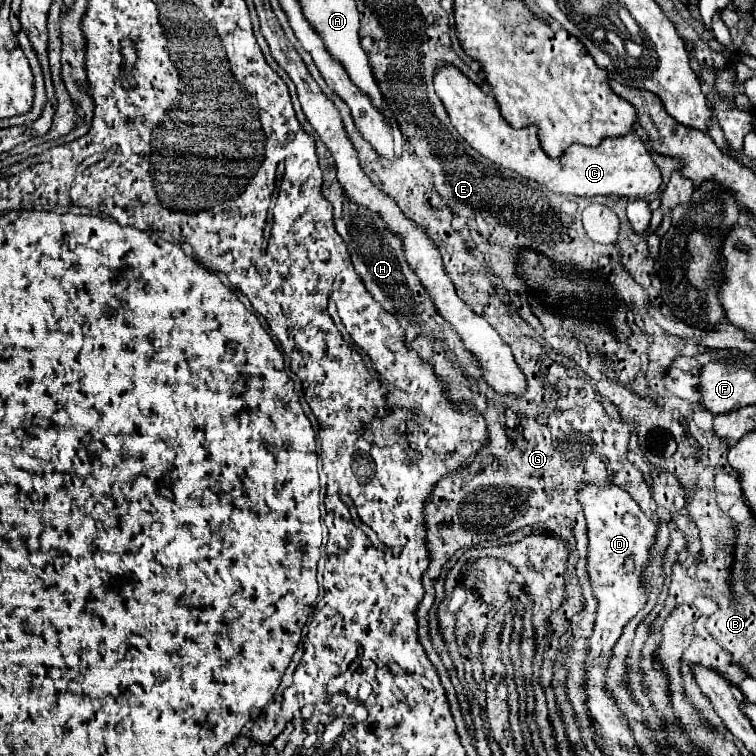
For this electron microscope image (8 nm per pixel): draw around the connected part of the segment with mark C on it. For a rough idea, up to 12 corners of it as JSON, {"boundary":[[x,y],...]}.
{"boundary":[[456,66],[434,88],[484,158],[558,194],[656,194],[662,178],[634,132],[572,144],[552,160],[537,128],[512,128]]}

